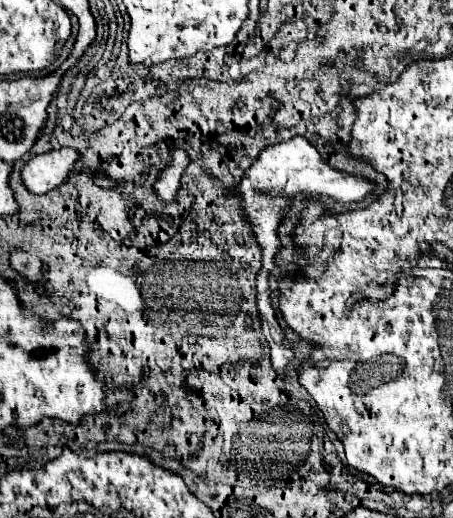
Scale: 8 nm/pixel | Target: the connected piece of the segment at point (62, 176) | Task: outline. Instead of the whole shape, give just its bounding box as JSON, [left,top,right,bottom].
[20,148,78,194]

